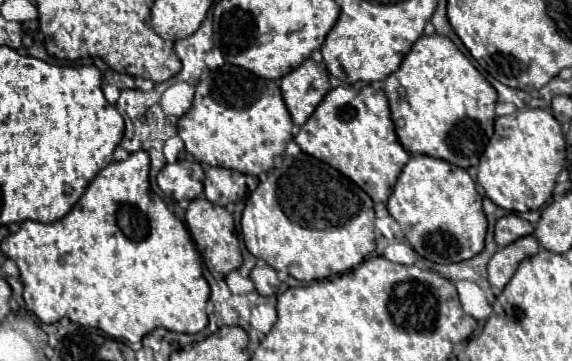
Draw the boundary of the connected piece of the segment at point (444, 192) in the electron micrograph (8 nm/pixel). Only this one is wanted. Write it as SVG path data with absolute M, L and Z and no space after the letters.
M413 156L403 168L393 188L393 194L387 200L387 210L399 222L405 238L411 242L415 252L431 262L437 264L463 262L477 256L485 248L485 234L489 224L481 206L481 194L477 192L477 186L467 174L467 170L453 166L445 160L431 158L431 156Z

